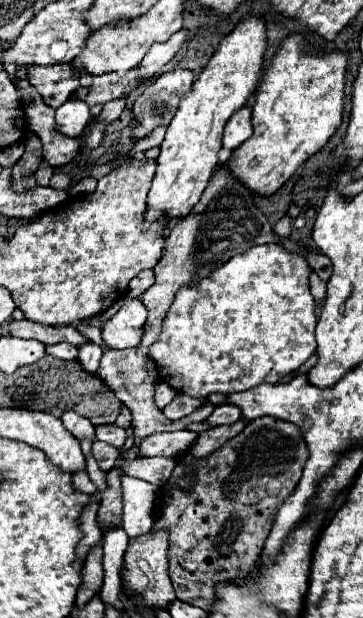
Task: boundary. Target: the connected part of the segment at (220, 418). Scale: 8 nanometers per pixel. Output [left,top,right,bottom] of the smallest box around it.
[205,404,241,426]

